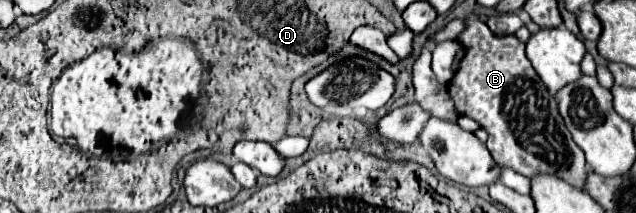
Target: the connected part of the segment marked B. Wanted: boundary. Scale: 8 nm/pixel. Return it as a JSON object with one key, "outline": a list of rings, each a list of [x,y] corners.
{"outline":[[[478,17],[468,19],[468,29],[458,37],[458,41],[466,47],[466,55],[460,61],[460,69],[448,83],[448,93],[456,103],[456,109],[460,115],[466,115],[482,125],[482,129],[488,131],[486,147],[492,153],[494,161],[498,165],[506,165],[514,169],[516,173],[524,177],[536,177],[536,175],[556,175],[564,179],[568,185],[586,191],[586,163],[584,153],[578,149],[578,145],[572,141],[570,131],[566,129],[560,113],[558,103],[550,93],[546,93],[546,87],[542,81],[538,81],[538,73],[534,73],[526,53],[524,43],[520,43],[514,35],[498,37],[494,35],[486,23],[482,23]]]}

